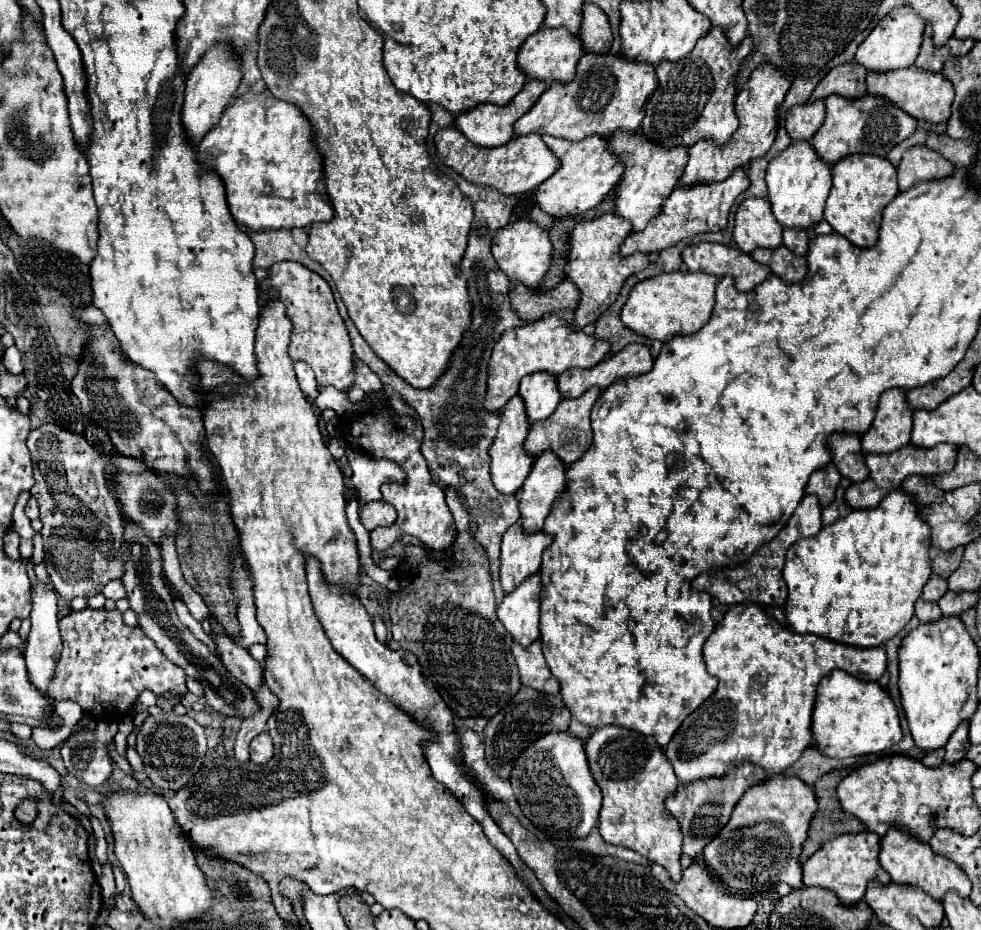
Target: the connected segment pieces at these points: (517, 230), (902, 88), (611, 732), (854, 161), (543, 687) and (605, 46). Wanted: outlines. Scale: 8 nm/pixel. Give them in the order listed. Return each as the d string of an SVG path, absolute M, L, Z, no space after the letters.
M517 220L517 222L509 224L507 228L497 230L497 234L493 236L493 246L491 246L491 254L497 262L497 266L503 270L503 274L507 274L507 278L511 282L519 282L519 284L527 286L529 290L537 288L541 278L549 270L551 252L553 252L553 246L549 242L547 232L541 230L531 220Z
M905 68L885 74L867 74L867 94L879 94L887 98L891 104L899 106L905 114L911 114L915 120L923 120L927 124L941 124L947 122L951 116L951 102L953 102L953 86L941 74L923 72L917 68Z
M603 726L585 742L591 774L603 792L599 814L599 832L605 842L639 852L649 862L661 864L673 882L681 878L681 830L677 820L667 814L665 800L675 794L679 782L667 762L663 748L651 738L635 730L619 726Z
M851 154L839 160L831 168L833 186L825 202L825 220L833 226L835 232L845 236L849 242L861 248L871 248L877 242L883 208L899 194L897 170L895 166L881 156L871 154Z
M535 640L529 648L521 648L521 646L513 644L511 652L513 652L515 664L519 668L519 676L521 676L523 686L531 686L533 690L539 690L545 694L559 692L559 682L551 676L545 676L545 674L549 674L549 668L545 664L539 640Z
M583 4L583 22L579 38L585 52L605 54L611 48L611 28L607 16L595 4Z

